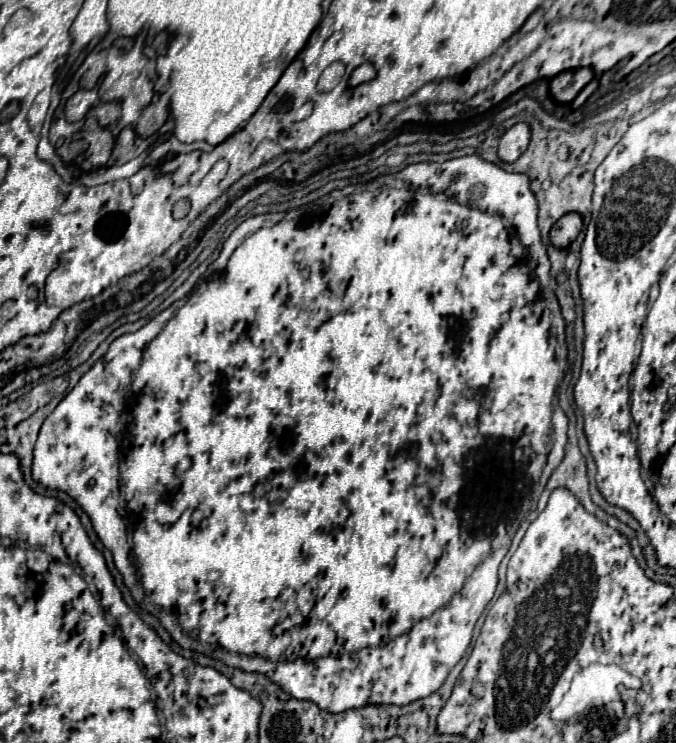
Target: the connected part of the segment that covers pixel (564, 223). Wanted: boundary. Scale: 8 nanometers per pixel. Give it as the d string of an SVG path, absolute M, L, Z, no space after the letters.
M568 212L552 226L550 240L556 248L568 248L580 230L582 230L582 216L578 212Z

